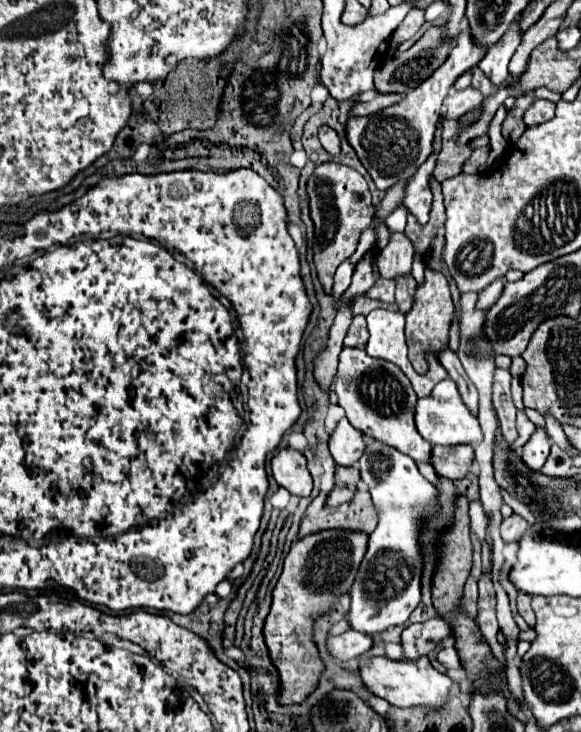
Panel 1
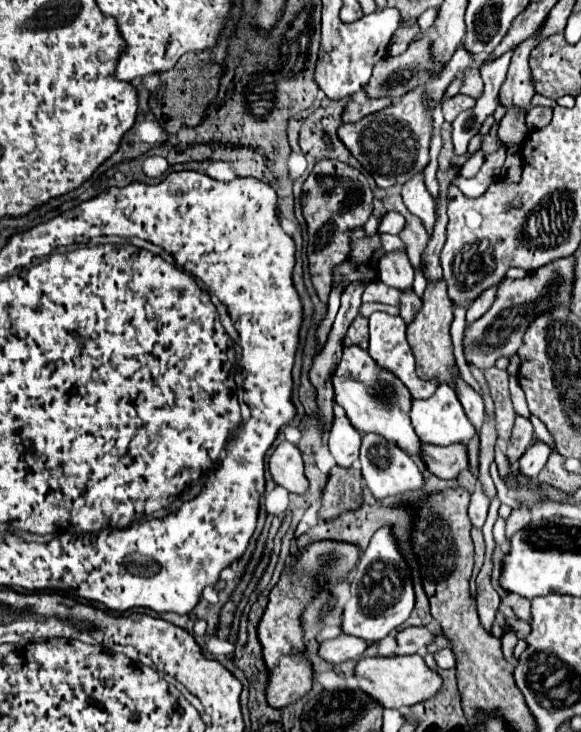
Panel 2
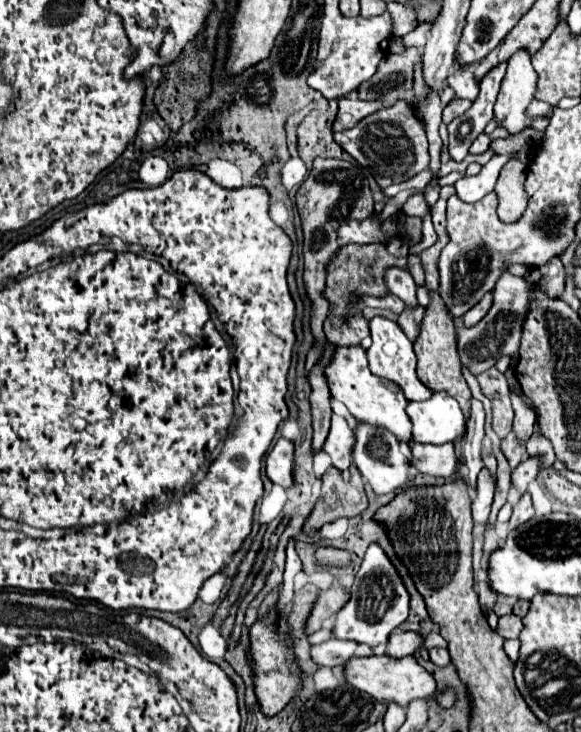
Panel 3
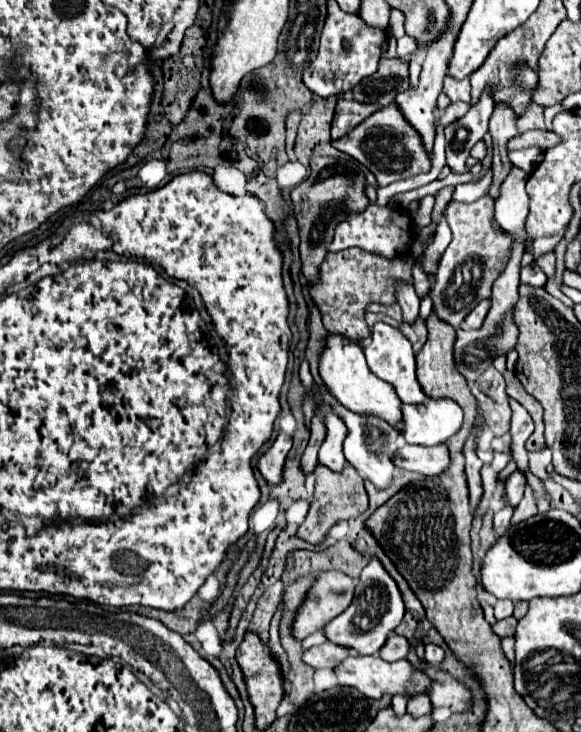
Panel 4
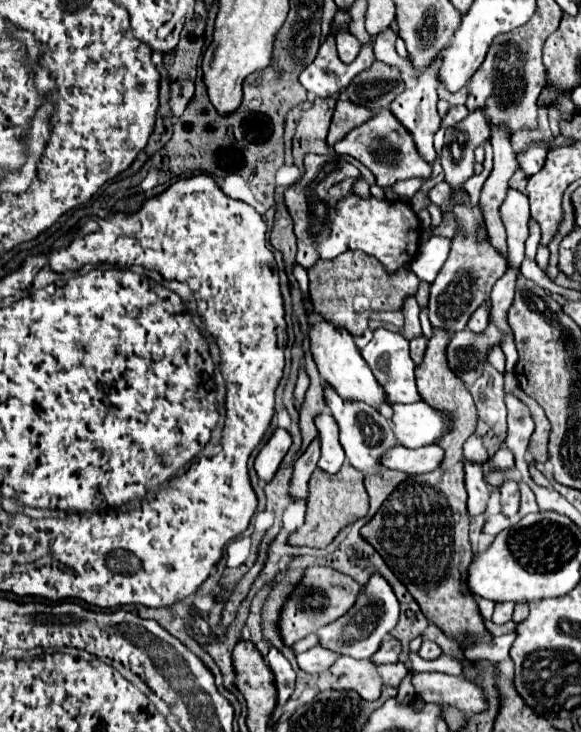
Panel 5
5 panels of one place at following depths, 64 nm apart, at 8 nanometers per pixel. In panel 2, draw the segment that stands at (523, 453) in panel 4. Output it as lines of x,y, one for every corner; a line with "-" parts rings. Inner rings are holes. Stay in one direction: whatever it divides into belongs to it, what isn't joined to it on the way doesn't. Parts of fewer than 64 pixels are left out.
510,376
510,394
512,394
512,402
514,402
514,410
516,410
516,414
530,416
530,410
528,410
526,400
524,400
524,392
522,392
520,382
518,382
516,376

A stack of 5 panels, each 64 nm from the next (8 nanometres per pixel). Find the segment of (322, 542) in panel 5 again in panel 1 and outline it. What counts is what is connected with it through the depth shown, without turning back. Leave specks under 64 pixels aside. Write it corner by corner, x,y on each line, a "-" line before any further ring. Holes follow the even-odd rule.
338,466
336,468
336,484
326,500
326,506
340,506
348,500
352,500
354,492
356,492
356,484
360,480
360,472
358,468
344,468
344,466

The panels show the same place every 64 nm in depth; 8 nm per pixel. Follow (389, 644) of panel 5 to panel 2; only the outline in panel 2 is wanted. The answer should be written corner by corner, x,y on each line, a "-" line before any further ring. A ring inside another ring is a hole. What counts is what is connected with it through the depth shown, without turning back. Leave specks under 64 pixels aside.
410,626
404,628
396,634
396,642
398,642
398,654
400,656
410,656
410,654
418,654
424,648
428,648
434,638
438,636
438,632
430,632
428,626

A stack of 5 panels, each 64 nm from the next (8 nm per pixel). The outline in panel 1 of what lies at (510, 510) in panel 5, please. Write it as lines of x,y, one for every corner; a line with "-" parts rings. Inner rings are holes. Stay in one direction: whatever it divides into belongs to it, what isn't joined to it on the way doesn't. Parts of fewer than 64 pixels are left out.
536,426
534,434
530,436
530,440
524,444
522,448
522,460
534,468
534,470
540,470
548,458
548,452
550,452
550,440
548,440
548,434
546,434
546,428
542,426

